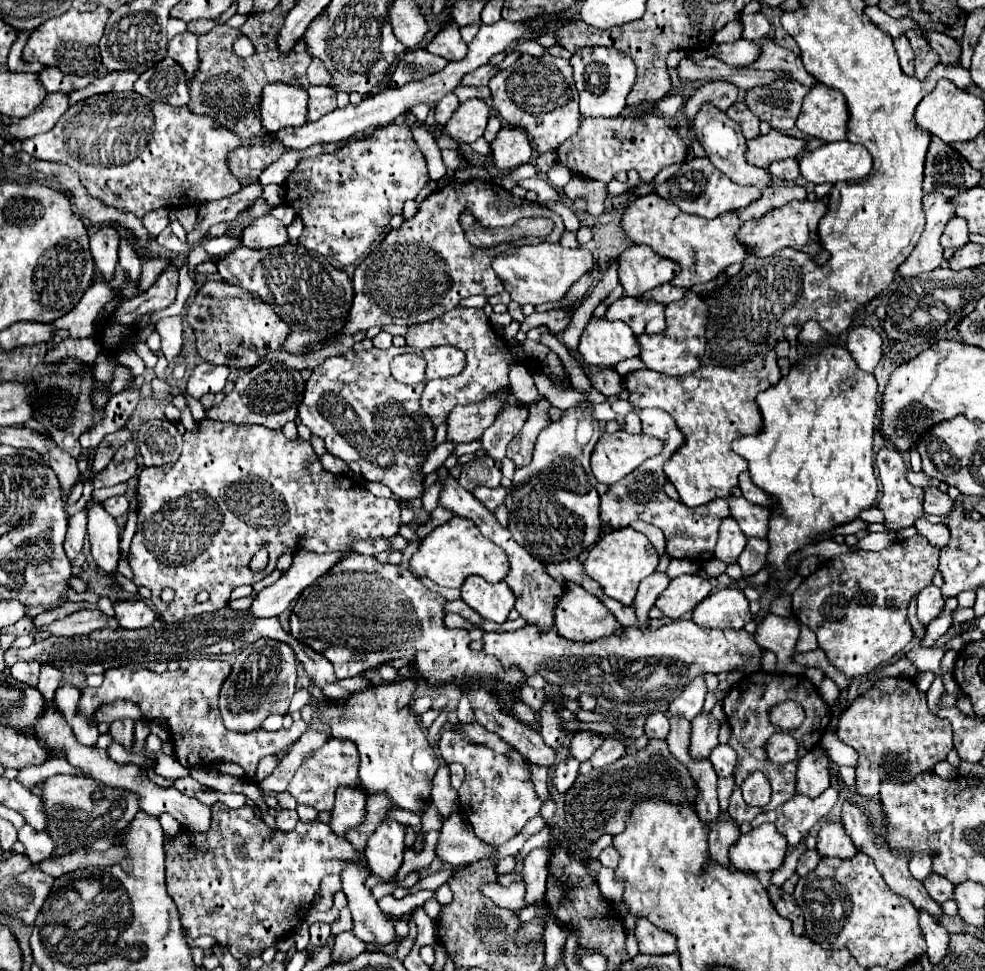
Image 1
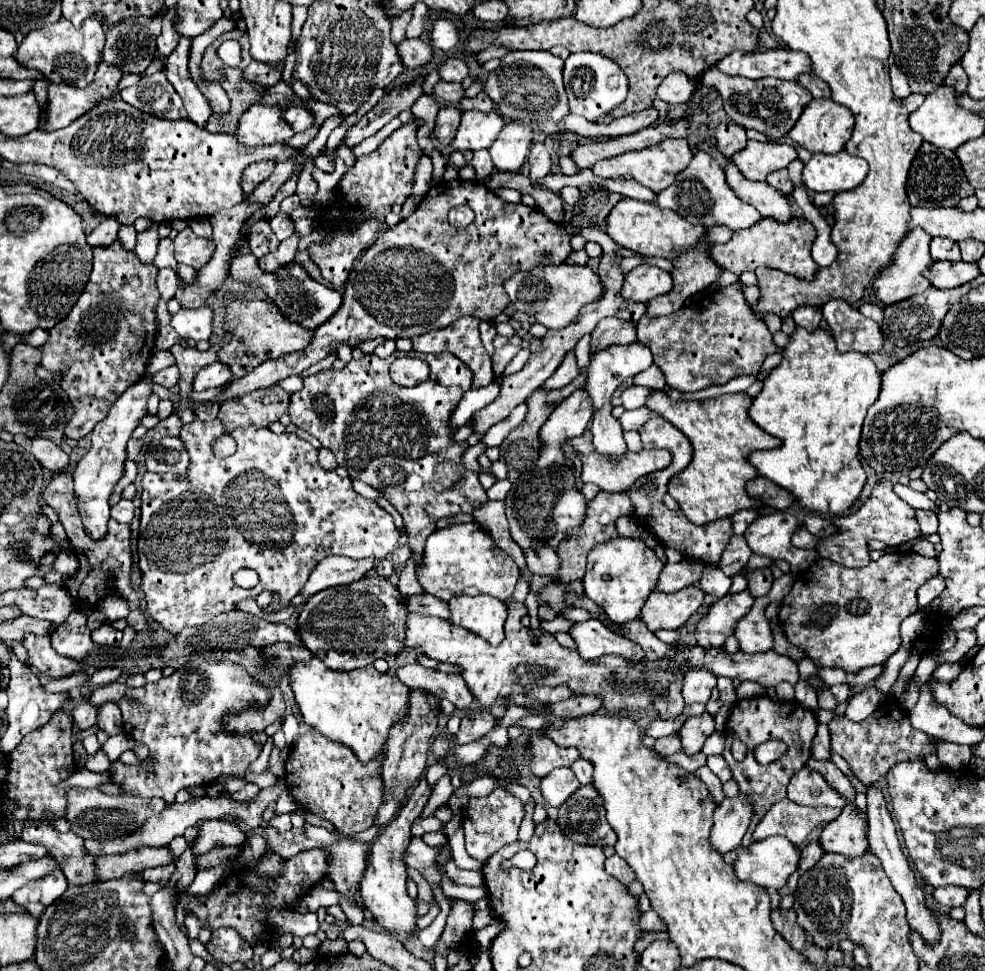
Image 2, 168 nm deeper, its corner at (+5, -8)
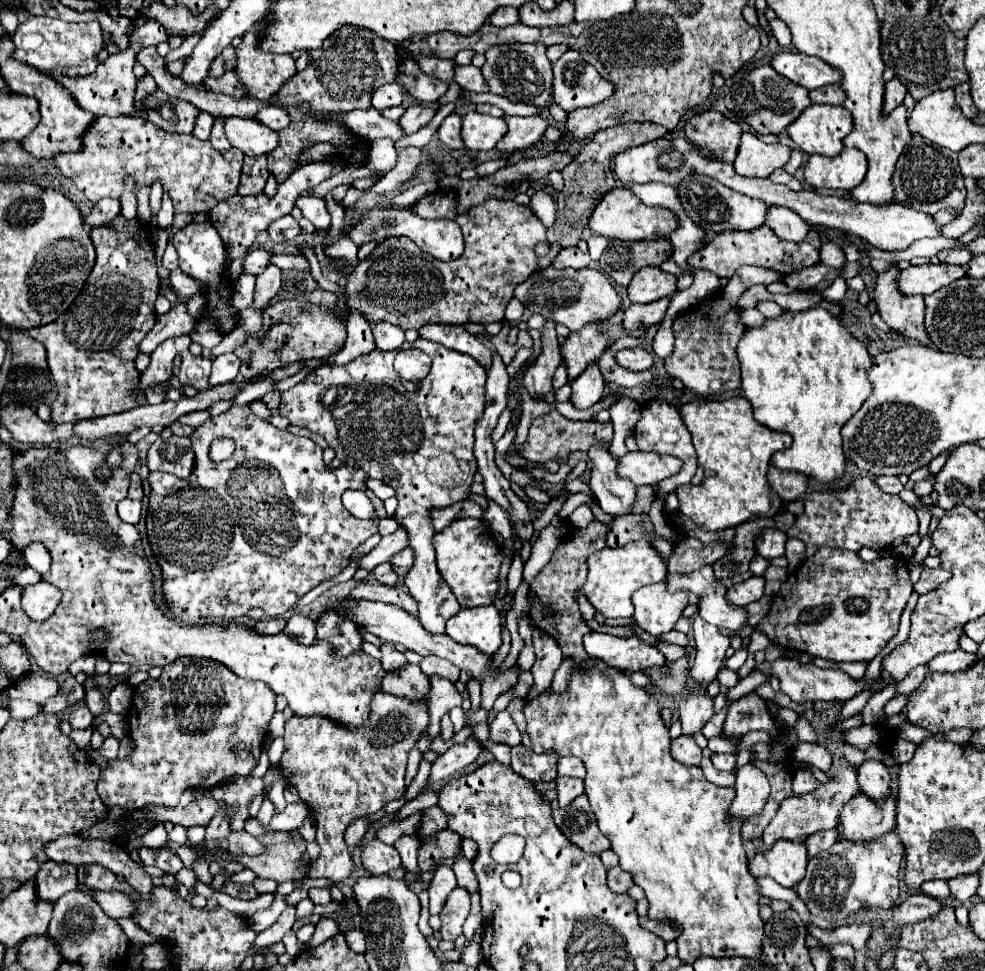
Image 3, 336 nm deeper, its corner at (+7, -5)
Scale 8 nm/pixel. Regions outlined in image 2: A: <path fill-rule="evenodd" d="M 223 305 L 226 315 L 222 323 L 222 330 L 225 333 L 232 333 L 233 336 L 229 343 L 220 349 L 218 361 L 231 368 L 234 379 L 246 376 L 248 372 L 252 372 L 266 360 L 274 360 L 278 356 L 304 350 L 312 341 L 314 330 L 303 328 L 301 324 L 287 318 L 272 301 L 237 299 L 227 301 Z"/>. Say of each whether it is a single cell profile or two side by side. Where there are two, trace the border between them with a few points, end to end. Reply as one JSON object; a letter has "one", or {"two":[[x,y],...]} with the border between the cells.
{"A":"one"}

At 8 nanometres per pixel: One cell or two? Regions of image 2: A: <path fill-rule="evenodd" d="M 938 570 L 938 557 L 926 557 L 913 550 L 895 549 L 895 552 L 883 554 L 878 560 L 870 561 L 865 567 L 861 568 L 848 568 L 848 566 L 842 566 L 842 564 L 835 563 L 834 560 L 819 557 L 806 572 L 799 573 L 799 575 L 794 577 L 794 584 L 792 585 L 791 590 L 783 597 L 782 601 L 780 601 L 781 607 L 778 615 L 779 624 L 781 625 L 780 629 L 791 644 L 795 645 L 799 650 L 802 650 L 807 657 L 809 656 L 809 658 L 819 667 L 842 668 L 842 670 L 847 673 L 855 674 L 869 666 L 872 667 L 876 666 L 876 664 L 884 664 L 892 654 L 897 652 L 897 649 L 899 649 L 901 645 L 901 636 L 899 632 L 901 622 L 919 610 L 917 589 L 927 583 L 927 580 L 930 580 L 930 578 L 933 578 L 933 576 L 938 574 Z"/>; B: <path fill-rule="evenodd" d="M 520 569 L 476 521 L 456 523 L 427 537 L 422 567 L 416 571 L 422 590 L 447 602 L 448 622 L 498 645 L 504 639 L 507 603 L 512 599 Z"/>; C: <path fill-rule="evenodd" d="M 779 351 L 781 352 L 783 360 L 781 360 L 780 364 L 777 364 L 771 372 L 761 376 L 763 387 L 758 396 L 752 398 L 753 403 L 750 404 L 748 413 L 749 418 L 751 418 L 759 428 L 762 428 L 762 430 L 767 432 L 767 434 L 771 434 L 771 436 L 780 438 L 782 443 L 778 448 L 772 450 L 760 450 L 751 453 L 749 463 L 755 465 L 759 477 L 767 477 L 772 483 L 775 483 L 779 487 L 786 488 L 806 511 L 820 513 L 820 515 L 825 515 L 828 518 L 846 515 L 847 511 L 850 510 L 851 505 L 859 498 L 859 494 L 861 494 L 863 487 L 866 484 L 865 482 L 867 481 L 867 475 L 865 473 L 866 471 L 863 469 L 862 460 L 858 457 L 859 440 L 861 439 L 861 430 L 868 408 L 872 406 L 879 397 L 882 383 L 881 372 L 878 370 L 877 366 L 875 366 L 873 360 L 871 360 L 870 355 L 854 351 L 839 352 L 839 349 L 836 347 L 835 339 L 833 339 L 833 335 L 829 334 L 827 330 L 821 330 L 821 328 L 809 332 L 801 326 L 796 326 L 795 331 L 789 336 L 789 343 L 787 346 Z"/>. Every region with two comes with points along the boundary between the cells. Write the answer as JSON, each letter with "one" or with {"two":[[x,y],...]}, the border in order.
{"A":"one","B":{"two":[[447,602],[454,595],[487,594],[506,603]]},"C":"one"}

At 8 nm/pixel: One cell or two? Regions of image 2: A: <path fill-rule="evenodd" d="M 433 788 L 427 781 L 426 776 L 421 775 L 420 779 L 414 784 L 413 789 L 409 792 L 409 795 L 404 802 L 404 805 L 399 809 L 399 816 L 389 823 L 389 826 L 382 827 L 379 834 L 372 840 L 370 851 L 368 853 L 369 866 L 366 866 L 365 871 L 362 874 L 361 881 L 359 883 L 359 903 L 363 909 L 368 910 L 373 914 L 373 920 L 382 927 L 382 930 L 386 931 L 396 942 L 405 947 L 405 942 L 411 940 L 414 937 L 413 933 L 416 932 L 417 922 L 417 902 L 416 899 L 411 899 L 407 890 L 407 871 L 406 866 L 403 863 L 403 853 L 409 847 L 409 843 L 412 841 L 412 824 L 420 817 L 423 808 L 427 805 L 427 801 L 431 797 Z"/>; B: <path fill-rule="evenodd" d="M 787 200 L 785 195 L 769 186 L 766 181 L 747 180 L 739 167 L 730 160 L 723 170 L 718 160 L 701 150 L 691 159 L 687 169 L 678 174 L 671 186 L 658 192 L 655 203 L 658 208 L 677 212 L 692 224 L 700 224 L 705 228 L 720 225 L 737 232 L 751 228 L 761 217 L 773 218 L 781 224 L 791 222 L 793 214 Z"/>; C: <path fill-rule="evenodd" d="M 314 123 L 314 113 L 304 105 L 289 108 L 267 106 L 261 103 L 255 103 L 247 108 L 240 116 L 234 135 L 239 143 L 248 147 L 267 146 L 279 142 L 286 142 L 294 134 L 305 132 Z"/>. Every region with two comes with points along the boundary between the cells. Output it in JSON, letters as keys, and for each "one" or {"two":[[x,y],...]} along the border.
{"A":"one","B":{"two":[[724,170],[728,185],[741,199],[750,203],[762,216]]},"C":{"two":[[284,110],[281,113],[282,119],[296,132]]}}

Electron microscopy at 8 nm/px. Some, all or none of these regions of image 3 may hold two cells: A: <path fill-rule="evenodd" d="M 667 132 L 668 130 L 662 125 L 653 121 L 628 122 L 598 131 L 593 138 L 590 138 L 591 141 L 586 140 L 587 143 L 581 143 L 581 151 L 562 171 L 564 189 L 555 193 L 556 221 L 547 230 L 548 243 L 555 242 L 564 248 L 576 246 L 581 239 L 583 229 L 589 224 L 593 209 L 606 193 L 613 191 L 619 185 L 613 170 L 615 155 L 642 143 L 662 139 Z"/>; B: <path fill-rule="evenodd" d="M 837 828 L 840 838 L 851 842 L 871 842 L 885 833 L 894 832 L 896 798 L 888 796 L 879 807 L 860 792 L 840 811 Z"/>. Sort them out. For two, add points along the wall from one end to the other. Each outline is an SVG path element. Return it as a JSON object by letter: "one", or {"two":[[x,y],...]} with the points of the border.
{"A":"one","B":"one"}

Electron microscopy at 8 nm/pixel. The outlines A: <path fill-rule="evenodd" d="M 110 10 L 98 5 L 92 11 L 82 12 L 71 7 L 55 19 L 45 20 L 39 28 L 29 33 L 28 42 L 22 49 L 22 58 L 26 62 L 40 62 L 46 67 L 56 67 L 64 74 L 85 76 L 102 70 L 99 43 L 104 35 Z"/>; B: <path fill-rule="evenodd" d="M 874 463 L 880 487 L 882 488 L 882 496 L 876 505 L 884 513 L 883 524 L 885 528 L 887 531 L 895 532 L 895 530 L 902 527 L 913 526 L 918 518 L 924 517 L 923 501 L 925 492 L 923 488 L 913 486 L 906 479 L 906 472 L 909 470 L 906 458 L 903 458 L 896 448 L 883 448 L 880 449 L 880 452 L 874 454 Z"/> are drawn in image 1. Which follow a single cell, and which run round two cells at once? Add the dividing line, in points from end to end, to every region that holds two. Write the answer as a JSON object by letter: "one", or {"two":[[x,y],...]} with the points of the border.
{"A":"one","B":"one"}

